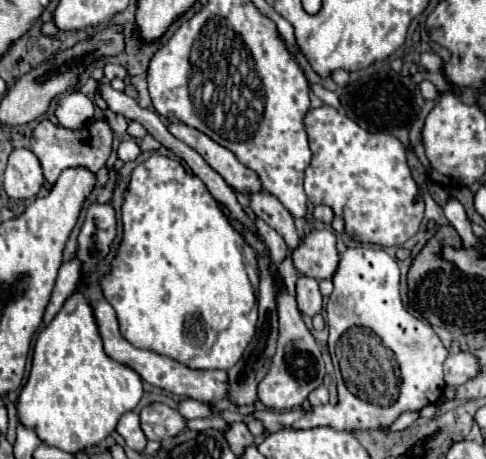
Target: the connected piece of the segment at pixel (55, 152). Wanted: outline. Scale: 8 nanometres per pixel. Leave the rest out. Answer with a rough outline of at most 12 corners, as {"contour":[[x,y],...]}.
{"contour":[[106,118],[64,128],[42,120],[30,148],[54,184],[70,166],[98,172],[112,152]]}

